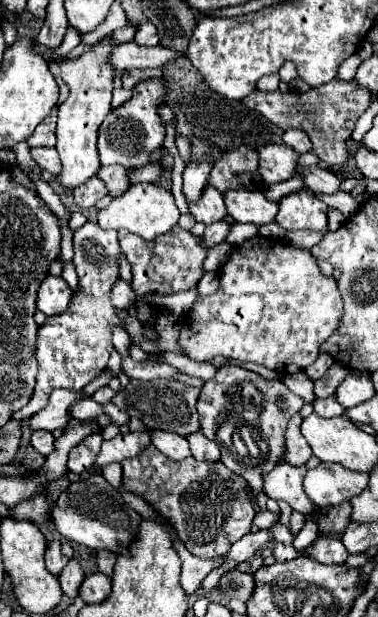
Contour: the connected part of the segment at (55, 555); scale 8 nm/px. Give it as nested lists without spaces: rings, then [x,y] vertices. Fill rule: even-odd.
[[[49,541],[47,549],[45,549],[45,565],[47,571],[53,571],[53,575],[61,573],[61,567],[65,567],[65,563],[69,561],[69,557],[65,557],[61,553],[61,541]]]

